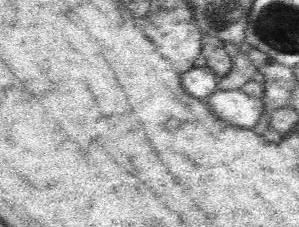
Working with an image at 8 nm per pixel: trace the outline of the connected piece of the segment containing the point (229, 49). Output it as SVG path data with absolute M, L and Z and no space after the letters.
M224 43L226 52L230 55L232 66L231 69L217 83L218 90L236 90L240 89L247 82L252 80L254 73L257 71L255 64L246 56L246 54L232 43Z

